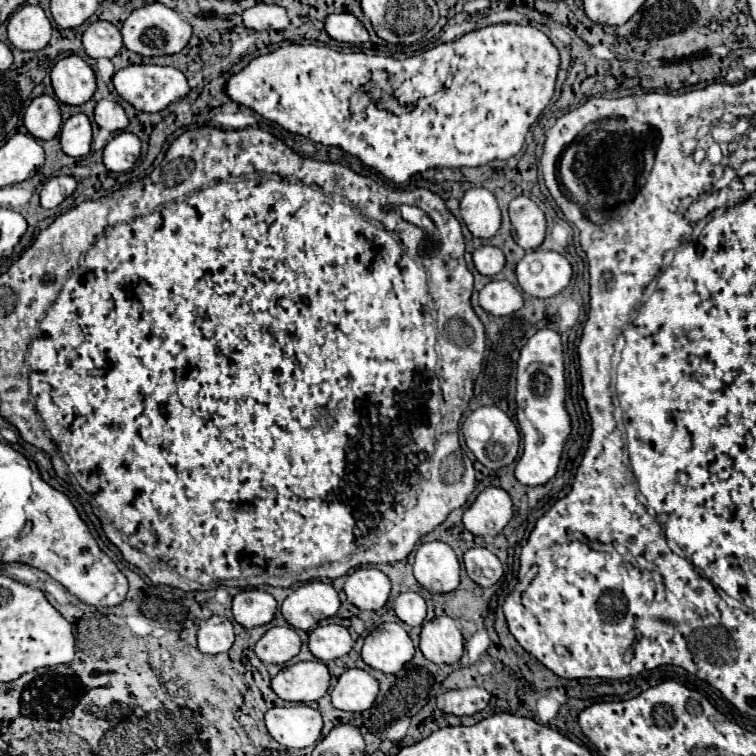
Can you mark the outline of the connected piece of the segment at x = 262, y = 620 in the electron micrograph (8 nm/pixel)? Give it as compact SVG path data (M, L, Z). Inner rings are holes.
M257 588L241 590L239 594L233 596L233 602L231 602L233 618L243 628L255 628L271 622L275 608L277 608L275 598Z

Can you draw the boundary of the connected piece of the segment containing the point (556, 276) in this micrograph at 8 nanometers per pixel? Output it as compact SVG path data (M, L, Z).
M531 250L517 264L517 282L523 292L537 298L559 294L571 280L573 268L559 252Z

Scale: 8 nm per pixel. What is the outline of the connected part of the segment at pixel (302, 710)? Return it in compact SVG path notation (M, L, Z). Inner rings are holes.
M297 704L267 710L265 726L279 744L287 748L307 748L319 740L323 720L309 704Z

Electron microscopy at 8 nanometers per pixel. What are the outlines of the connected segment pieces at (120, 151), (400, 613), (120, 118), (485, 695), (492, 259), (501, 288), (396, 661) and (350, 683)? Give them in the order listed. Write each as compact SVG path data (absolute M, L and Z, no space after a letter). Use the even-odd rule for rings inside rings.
M131 132L117 134L103 150L103 162L111 172L131 170L141 156L141 140Z
M401 592L393 606L397 618L407 626L421 626L425 620L425 600L417 592Z
M99 100L95 106L95 122L109 132L121 132L127 128L129 118L115 100Z
M473 686L465 690L445 692L443 694L443 712L455 714L455 716L473 716L475 712L481 712L491 700L491 694L485 688Z
M485 244L473 252L473 264L479 270L479 274L495 276L505 266L505 256L499 248Z
M491 280L479 292L479 304L485 312L493 316L509 316L523 306L519 290L507 280Z
M385 622L375 628L363 644L361 658L367 666L385 674L395 674L415 654L409 634L397 622Z
M351 668L339 676L337 686L331 692L331 702L337 710L363 712L371 708L379 692L377 680L365 670Z

